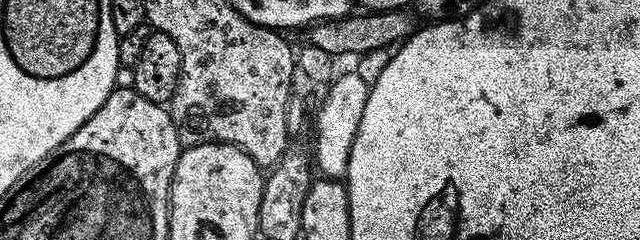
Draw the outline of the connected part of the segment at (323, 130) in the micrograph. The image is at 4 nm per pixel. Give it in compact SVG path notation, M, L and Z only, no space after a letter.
M355 72L337 73L327 87L328 95L320 102L320 111L316 114L316 150L314 148L314 166L325 179L343 179L350 164L350 148L354 148L354 136L358 136L358 124L362 124L362 112L366 109L366 100L370 86Z

